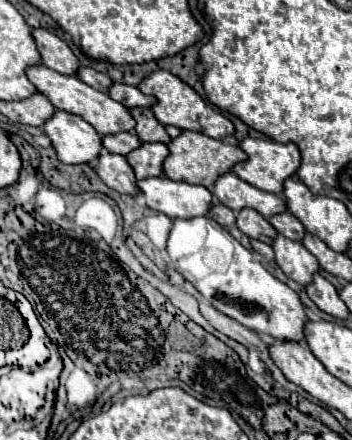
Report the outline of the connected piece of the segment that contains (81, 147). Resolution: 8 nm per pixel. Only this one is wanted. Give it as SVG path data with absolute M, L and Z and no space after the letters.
M56 110L54 116L42 126L50 136L52 146L64 164L86 164L96 160L102 152L102 136L84 118Z

